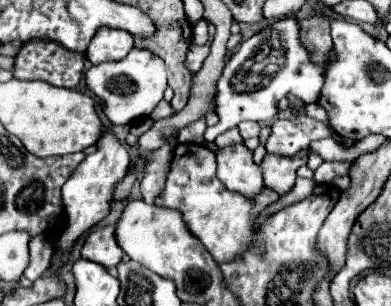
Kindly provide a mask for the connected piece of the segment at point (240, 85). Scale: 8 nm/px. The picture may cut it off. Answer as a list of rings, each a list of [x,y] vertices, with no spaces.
[[[297,18],[277,20],[259,34],[255,34],[253,38],[241,42],[233,52],[233,56],[229,58],[229,62],[225,64],[225,70],[217,82],[215,114],[219,116],[219,124],[206,128],[203,144],[215,142],[217,136],[229,128],[235,128],[243,120],[253,120],[253,122],[273,120],[277,114],[277,102],[283,96],[295,94],[305,104],[317,102],[327,64],[329,60],[323,66],[317,66],[309,60],[309,52],[299,42]]]

